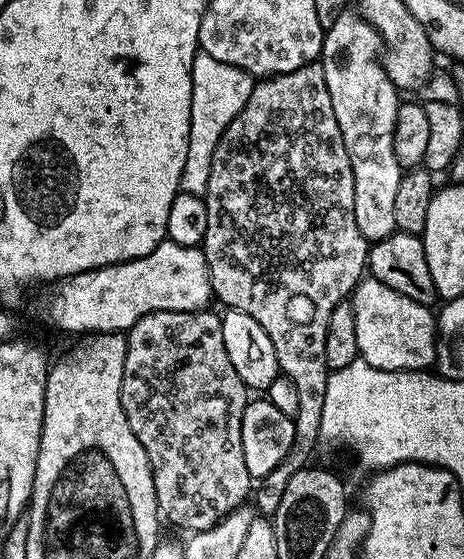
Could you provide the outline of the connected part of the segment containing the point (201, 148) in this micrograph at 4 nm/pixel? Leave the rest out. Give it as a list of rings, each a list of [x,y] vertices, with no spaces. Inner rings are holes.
[[[196,52],[193,58],[193,106],[191,107],[191,125],[189,126],[189,154],[185,158],[185,170],[179,183],[182,191],[191,195],[206,197],[209,186],[209,170],[213,166],[213,150],[225,134],[229,122],[241,114],[249,94],[253,94],[256,77],[250,76],[237,66],[217,62],[207,52]]]

